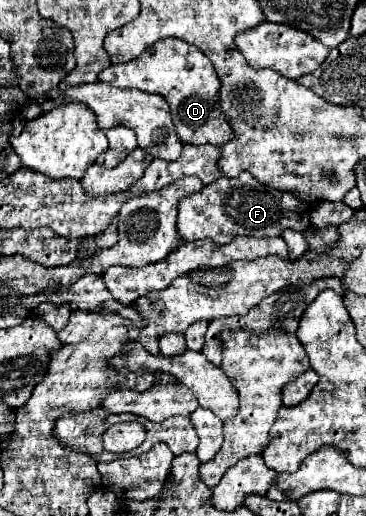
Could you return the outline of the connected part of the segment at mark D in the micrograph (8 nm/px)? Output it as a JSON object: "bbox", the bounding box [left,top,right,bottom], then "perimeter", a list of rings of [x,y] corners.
{"bbox":[99,38,233,146],"perimeter":[[[165,38],[157,40],[151,48],[125,64],[113,64],[99,74],[99,80],[109,82],[117,88],[139,88],[149,94],[161,94],[167,98],[175,130],[183,144],[217,144],[223,146],[233,140],[231,124],[227,116],[219,112],[219,84],[217,72],[211,60],[195,46],[179,40]]]}

